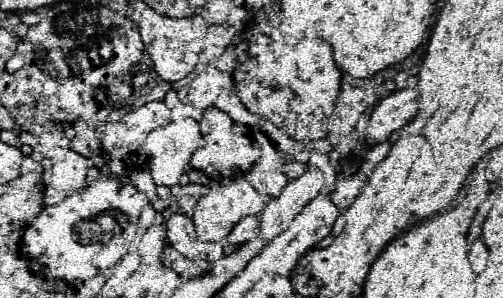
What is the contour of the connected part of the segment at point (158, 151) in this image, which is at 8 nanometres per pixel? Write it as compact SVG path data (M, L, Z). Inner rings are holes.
M173 119L169 125L165 127L159 127L155 131L149 133L149 137L145 139L145 145L143 145L143 153L147 155L149 159L149 171L153 175L153 181L157 185L165 185L165 187L171 187L171 185L177 185L181 175L187 171L189 167L189 159L191 155L203 145L203 137L199 133L199 127L193 119Z

